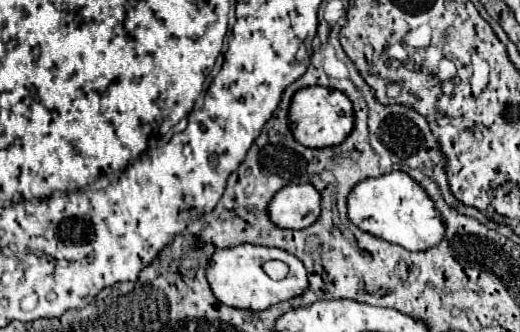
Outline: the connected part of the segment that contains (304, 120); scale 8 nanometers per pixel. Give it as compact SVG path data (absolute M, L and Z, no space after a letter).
M310 86L294 94L290 104L290 128L294 138L308 148L332 148L346 140L354 128L354 108L350 98L334 88Z

